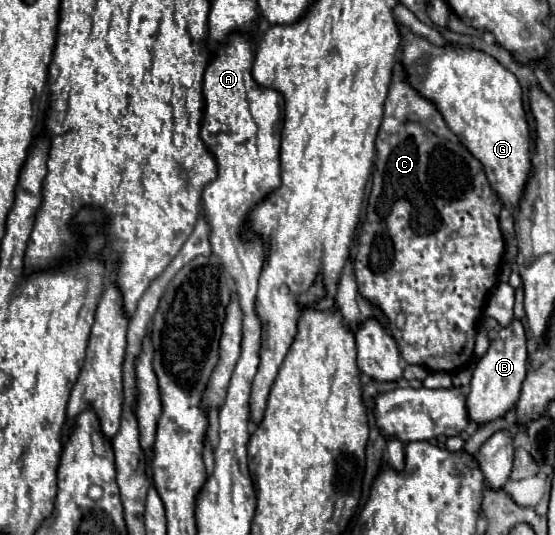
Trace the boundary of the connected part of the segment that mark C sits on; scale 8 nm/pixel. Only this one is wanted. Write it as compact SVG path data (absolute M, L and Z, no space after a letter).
M401 63L395 65L395 77L393 77L391 87L389 87L389 95L387 95L387 101L385 101L383 123L379 127L375 147L377 147L377 163L375 163L375 171L373 171L373 187L371 187L367 215L365 215L365 221L361 225L361 235L359 235L357 255L355 255L355 279L357 279L359 293L385 313L385 317L389 319L389 331L399 345L401 357L409 365L421 365L421 367L425 367L427 371L433 371L433 373L435 371L447 371L447 373L457 371L457 369L461 369L461 367L465 367L473 361L473 347L475 347L479 319L481 319L481 313L483 313L483 307L485 307L485 297L499 281L497 279L499 277L499 267L501 267L503 253L505 253L505 243L503 243L503 235L499 231L499 221L497 221L497 213L501 211L499 197L491 189L491 185L485 177L483 165L459 143L457 135L453 131L449 131L447 123L443 121L443 117L435 109L435 105L431 101L423 99L409 83L405 83Z

